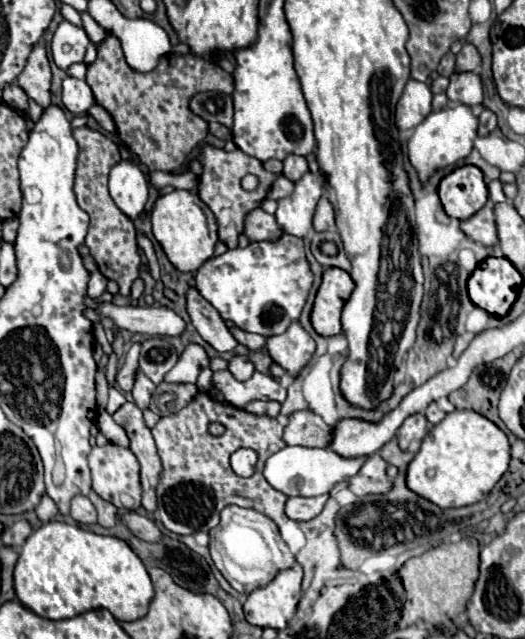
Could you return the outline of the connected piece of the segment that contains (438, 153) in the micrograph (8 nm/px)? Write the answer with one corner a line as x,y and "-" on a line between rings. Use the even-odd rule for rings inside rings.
459,104
457,108
443,108
443,110
431,112
413,130
413,136
407,142
407,156
411,166
417,170
419,182
427,184
427,180
437,170
445,166
457,166
461,160
465,160
473,150
475,138
477,138
477,118
473,116
469,106

